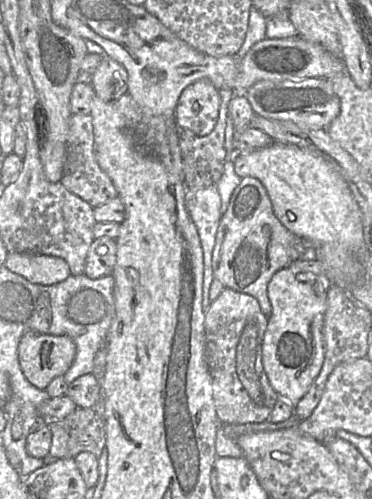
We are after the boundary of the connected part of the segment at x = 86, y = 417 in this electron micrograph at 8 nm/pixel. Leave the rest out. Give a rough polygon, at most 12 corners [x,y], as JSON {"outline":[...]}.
{"outline":[[77,407],[61,420],[47,420],[49,455],[100,457],[104,419]]}

